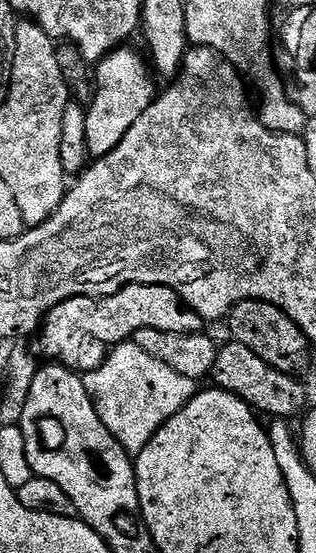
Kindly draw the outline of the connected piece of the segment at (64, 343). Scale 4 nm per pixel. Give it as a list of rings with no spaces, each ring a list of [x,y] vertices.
[[[130,284],[111,296],[78,296],[61,302],[41,321],[39,348],[48,361],[86,374],[106,362],[111,349],[130,341],[139,330],[159,330],[179,336],[202,333],[205,322],[184,304],[172,288],[152,284]]]

